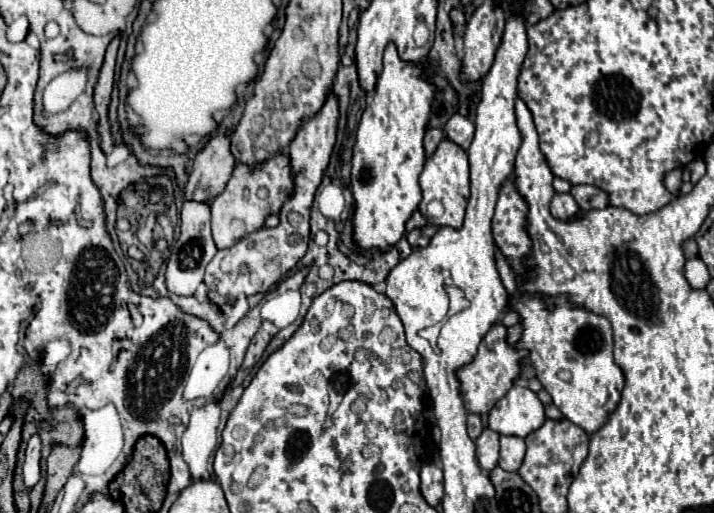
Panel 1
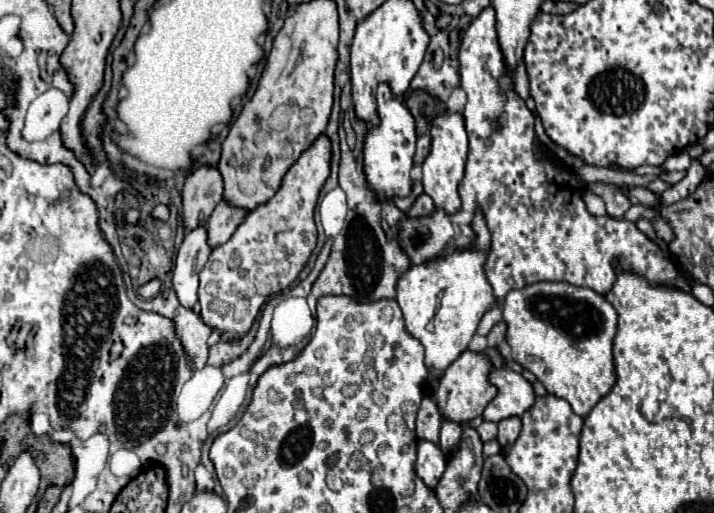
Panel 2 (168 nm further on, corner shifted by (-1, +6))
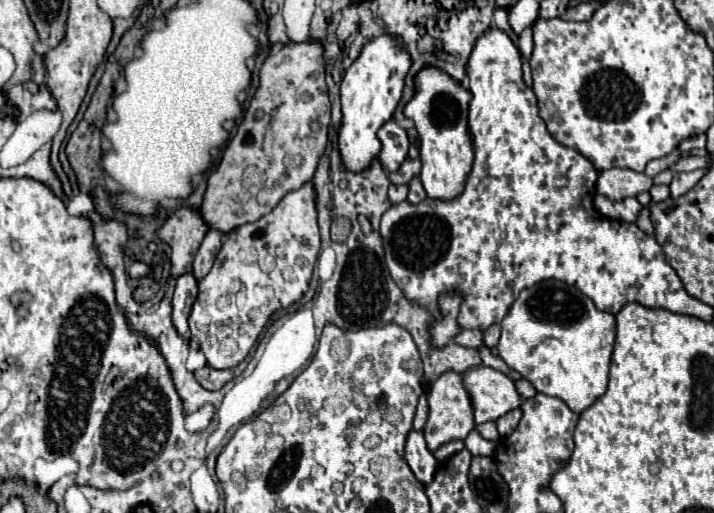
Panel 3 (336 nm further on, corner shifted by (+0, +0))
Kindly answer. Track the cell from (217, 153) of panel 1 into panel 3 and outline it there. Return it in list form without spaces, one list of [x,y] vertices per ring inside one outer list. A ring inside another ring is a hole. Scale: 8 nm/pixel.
[[[181,206],[167,218],[163,228],[157,232],[171,246],[171,274],[175,278],[191,266],[207,230],[209,226],[201,216],[199,208],[193,210],[191,206]]]

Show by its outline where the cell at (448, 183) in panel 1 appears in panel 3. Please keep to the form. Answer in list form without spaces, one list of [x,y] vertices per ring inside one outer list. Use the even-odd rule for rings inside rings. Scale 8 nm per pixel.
[[[425,68],[417,74],[417,94],[405,106],[405,116],[415,122],[421,138],[421,182],[429,198],[449,202],[457,198],[467,182],[467,174],[473,162],[473,140],[467,126],[469,90],[463,90],[459,82],[453,82],[441,70]]]

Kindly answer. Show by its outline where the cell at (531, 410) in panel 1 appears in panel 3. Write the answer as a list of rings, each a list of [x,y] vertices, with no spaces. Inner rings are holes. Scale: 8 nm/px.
[[[479,366],[463,374],[463,386],[471,394],[475,408],[475,422],[495,422],[503,414],[519,408],[523,404],[515,382],[489,366]]]

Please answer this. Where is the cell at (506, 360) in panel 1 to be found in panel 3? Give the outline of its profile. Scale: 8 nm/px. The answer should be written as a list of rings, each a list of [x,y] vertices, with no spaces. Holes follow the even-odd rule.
[[[449,370],[449,372],[441,374],[439,380],[431,386],[427,402],[429,402],[429,418],[427,418],[423,434],[425,434],[427,446],[431,452],[435,452],[439,446],[443,446],[451,440],[465,440],[467,434],[475,428],[471,394],[463,386],[463,376],[459,372]]]

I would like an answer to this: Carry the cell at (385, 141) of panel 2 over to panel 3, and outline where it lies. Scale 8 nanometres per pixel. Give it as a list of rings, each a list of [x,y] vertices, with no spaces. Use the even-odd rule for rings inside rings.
[[[387,120],[379,132],[377,138],[381,140],[383,148],[379,152],[379,162],[385,168],[387,174],[397,172],[399,166],[407,160],[407,152],[409,152],[409,138],[407,132],[395,122],[395,120]]]

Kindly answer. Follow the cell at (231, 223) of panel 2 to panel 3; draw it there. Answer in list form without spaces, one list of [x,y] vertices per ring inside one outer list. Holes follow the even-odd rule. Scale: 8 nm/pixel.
[[[211,228],[205,234],[205,240],[203,240],[203,244],[201,244],[201,248],[199,248],[199,252],[197,252],[195,260],[193,260],[195,278],[203,278],[211,270],[211,266],[215,262],[215,256],[217,256],[217,252],[221,248],[221,238],[223,238],[223,232],[219,232],[215,228]]]

